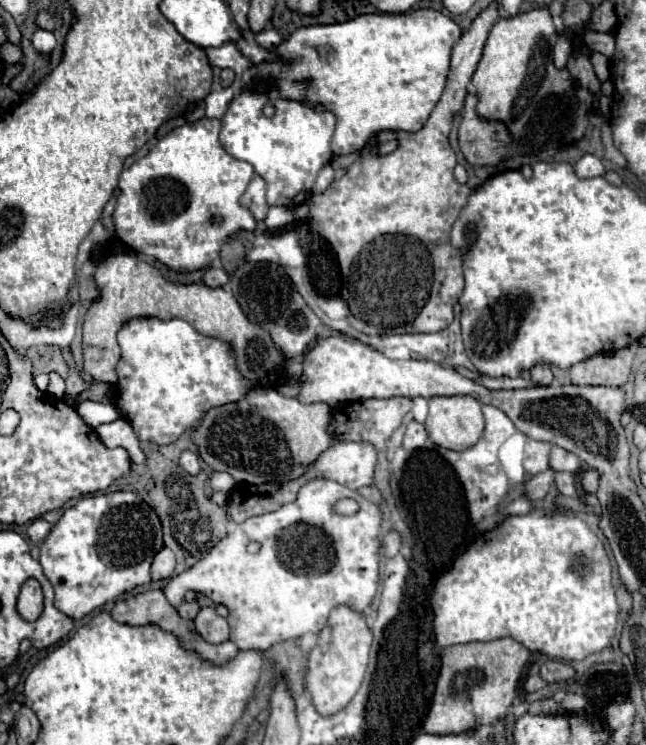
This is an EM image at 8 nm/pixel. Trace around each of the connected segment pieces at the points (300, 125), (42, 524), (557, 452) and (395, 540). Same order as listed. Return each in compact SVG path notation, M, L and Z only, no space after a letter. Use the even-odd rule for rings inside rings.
M243 89L239 97L229 103L225 117L221 119L221 143L227 153L239 161L247 161L259 177L267 183L267 205L283 205L295 209L305 203L317 173L331 163L331 137L335 131L335 115L331 111L317 113L311 107L303 107L297 101L279 97L277 89L253 93ZM273 103L275 115L265 117L263 107Z
M35 519L35 521L29 525L27 535L29 535L29 539L31 539L33 543L41 543L41 541L47 537L49 529L51 529L51 523L47 523L45 519Z
M553 445L551 453L549 453L549 467L553 471L569 471L569 473L577 473L581 469L581 461L577 455Z
M389 531L385 537L383 537L383 555L389 559L389 557L395 557L399 553L399 545L401 545L401 537L397 531Z

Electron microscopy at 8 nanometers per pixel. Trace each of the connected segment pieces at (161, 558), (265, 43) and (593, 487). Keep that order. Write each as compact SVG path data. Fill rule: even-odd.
M163 547L155 557L153 557L153 565L151 565L151 577L155 581L159 579L167 579L173 575L175 569L175 555L171 549Z
M265 29L261 33L255 35L255 41L263 47L263 49L275 49L281 41L283 41L283 35L275 29Z
M593 469L583 471L583 475L581 475L581 485L583 485L583 489L585 489L587 493L595 493L595 491L597 491L597 475L595 475Z

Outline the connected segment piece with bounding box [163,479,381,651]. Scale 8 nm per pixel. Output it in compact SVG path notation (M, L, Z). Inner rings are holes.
M313 479L299 489L293 503L233 525L227 537L223 537L203 559L177 577L171 577L163 591L167 601L175 607L183 603L187 591L203 593L215 603L225 605L229 609L227 621L231 627L231 641L239 649L267 651L271 645L287 639L297 639L307 633L317 635L323 629L323 623L327 623L331 609L339 603L347 603L357 611L365 611L371 605L379 585L379 525L381 513L375 503L335 481ZM345 497L351 497L361 505L361 509L351 517L333 511L335 501Z

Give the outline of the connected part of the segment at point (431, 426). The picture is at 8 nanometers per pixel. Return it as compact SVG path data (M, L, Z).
M457 395L457 397L431 397L429 399L429 415L425 421L429 439L445 449L463 451L467 447L473 447L479 437L483 435L485 421L481 413L481 403L469 395Z

